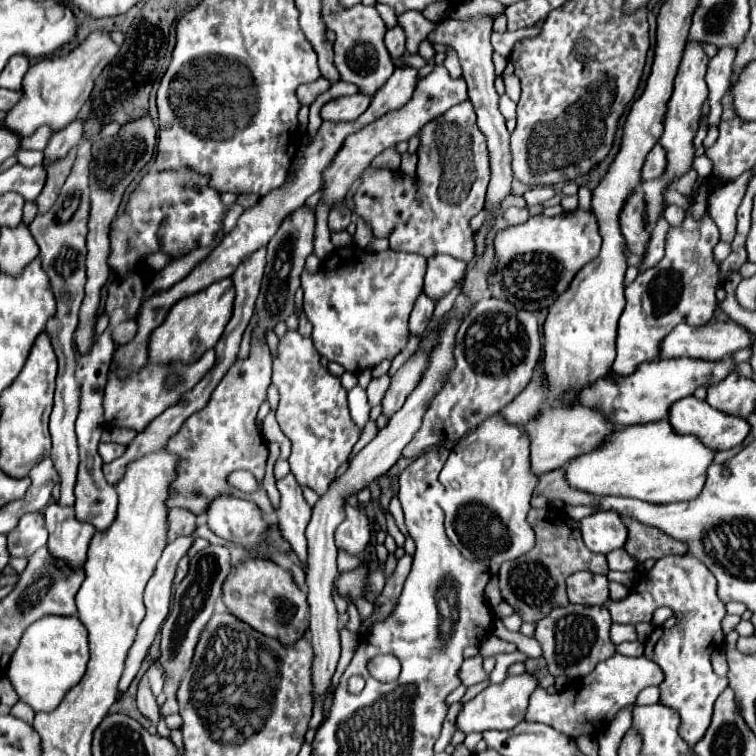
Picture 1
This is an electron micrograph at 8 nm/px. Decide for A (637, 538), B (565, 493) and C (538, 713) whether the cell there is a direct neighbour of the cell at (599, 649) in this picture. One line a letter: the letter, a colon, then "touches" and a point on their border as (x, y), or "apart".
A: apart
B: apart
C: touches (593, 669)

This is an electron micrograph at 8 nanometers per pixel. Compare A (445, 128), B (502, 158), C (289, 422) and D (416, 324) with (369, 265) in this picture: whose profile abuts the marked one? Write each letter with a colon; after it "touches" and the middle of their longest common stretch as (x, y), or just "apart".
A: touches (408, 252)
B: apart
C: touches (315, 347)
D: touches (411, 311)

